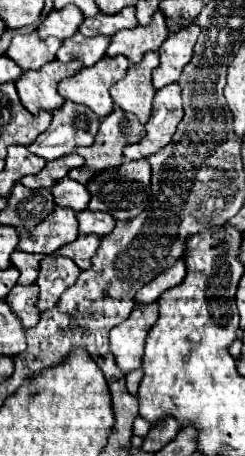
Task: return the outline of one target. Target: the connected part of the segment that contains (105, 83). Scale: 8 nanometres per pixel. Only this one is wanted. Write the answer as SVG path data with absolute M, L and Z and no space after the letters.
M104 56L90 68L82 68L74 78L62 80L58 90L64 100L88 106L98 118L106 118L114 110L110 86L124 78L130 62L124 56Z

